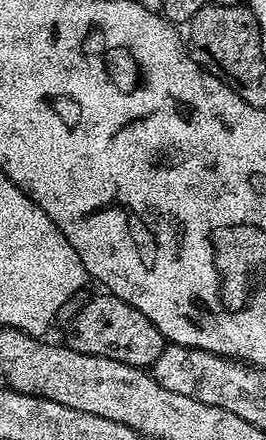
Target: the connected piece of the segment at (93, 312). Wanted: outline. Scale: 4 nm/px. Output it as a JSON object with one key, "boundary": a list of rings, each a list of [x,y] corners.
{"boundary":[[[110,293],[102,294],[92,294],[84,308],[73,317],[66,328],[66,346],[72,347],[82,355],[109,357],[125,365],[150,368],[163,352],[165,346],[163,334],[159,332],[157,325],[153,325],[153,321],[149,321],[149,317],[145,317],[145,313],[138,311],[133,304],[121,301]]]}

